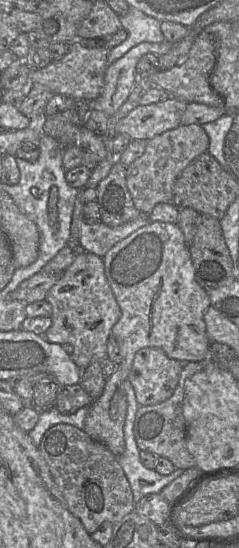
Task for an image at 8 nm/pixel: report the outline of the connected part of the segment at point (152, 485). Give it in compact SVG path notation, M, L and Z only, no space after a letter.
M128 379L124 381L124 391L127 398L127 415L124 425L125 450L118 457L118 461L130 483L136 504L148 494L160 493L165 486L182 475L184 470L176 468L169 475L161 475L155 469L148 469L142 464L141 450L134 435L135 417L140 405Z

